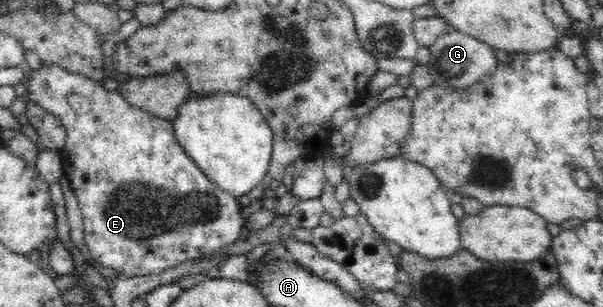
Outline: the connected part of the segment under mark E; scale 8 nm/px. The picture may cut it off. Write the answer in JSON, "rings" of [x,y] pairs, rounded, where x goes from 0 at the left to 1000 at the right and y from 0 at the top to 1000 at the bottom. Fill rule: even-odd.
{"rings":[[[70,205],[65,225],[48,228],[35,267],[40,270],[46,293],[50,339],[60,339],[90,371],[103,397],[109,423],[106,472],[96,495],[101,505],[104,564],[116,586],[116,603],[129,651],[133,694],[136,694],[138,782],[158,850],[163,850],[172,870],[191,876],[202,899],[249,896],[249,889],[269,889],[269,883],[275,883],[275,870],[305,857],[305,850],[312,850],[318,837],[350,824],[358,811],[367,811],[395,785],[406,726],[406,713],[401,710],[405,674],[383,629],[365,616],[357,596],[352,596],[330,541],[323,534],[323,524],[312,511],[308,489],[297,469],[297,456],[290,443],[289,397],[285,391],[259,381],[257,371],[249,371],[229,345],[219,345],[192,293],[179,296],[163,274],[161,264],[153,264],[133,241],[116,238],[106,221],[93,218],[90,208]]]}

